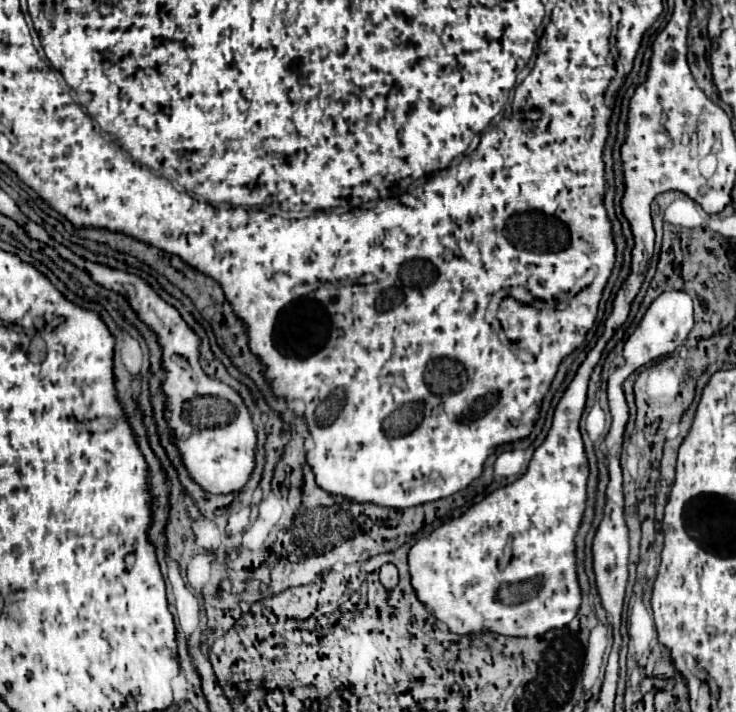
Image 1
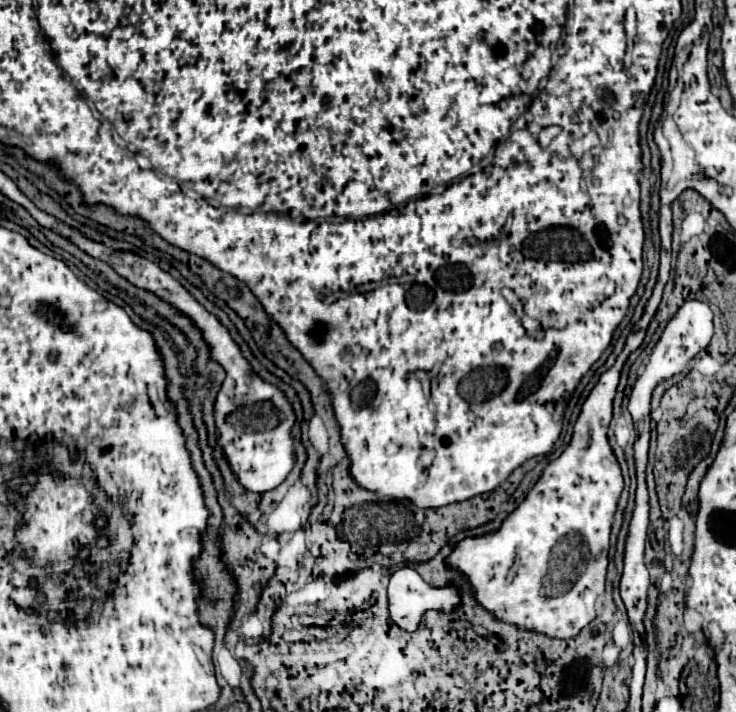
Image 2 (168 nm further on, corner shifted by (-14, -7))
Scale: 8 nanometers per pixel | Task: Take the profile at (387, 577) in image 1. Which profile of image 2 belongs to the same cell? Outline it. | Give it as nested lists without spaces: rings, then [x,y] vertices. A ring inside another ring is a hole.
[[[401,567],[391,575],[389,581],[389,611],[391,611],[391,619],[405,631],[415,631],[419,627],[419,621],[423,617],[425,611],[429,609],[441,609],[441,611],[451,611],[459,605],[459,591],[455,585],[451,587],[431,587],[427,585],[419,573],[413,567]]]

